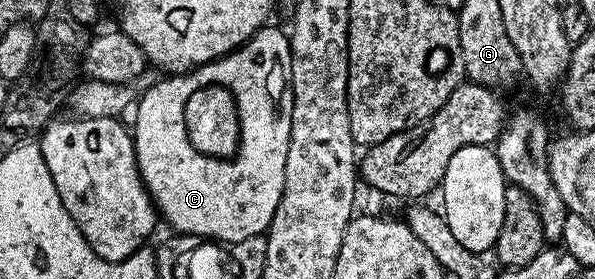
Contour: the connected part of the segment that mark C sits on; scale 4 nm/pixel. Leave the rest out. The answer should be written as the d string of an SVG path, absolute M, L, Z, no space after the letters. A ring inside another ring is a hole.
M267 24L261 30L256 31L249 42L245 42L231 54L217 58L215 62L198 66L195 70L189 70L186 74L163 77L152 88L141 91L136 103L138 115L134 118L134 126L132 125L138 170L142 174L142 182L150 193L150 199L154 202L161 221L163 218L174 229L172 231L179 235L194 235L199 240L213 240L215 243L225 244L248 240L257 234L265 235L266 231L270 229L270 221L276 214L280 196L284 192L284 164L288 160L288 140L292 132L291 68L292 52L290 51L289 33L285 29L277 30L274 24Z

